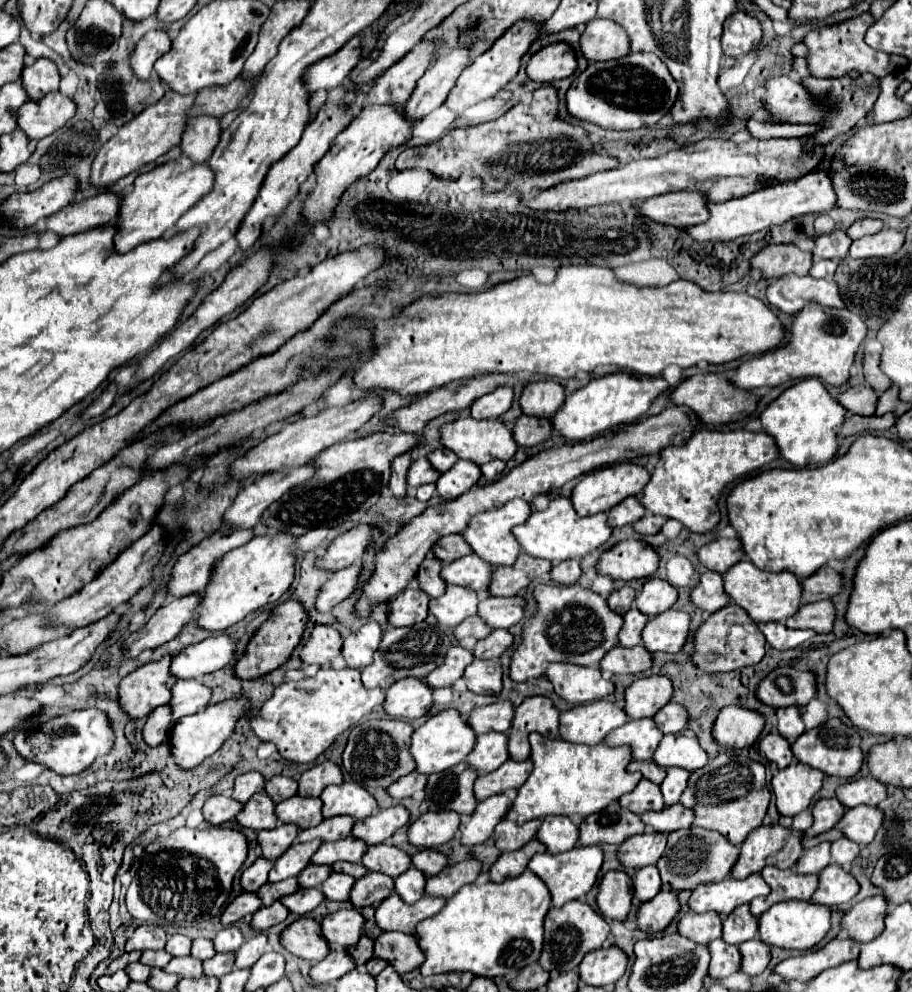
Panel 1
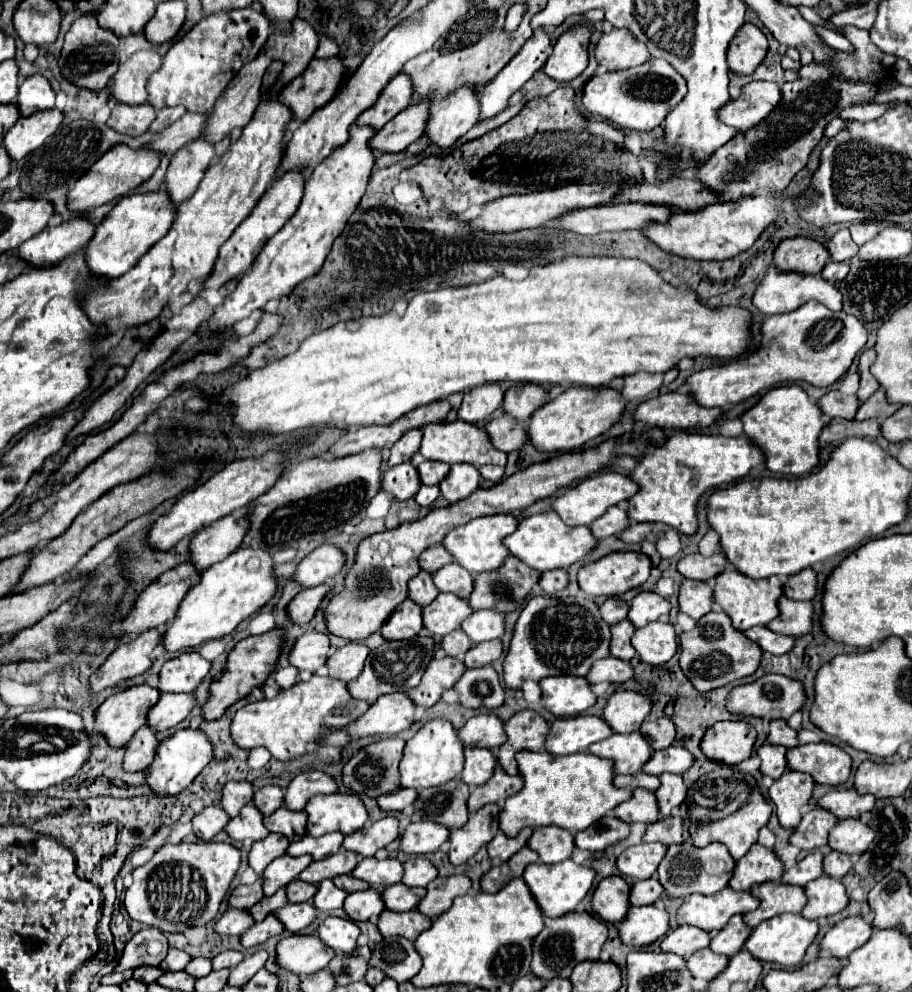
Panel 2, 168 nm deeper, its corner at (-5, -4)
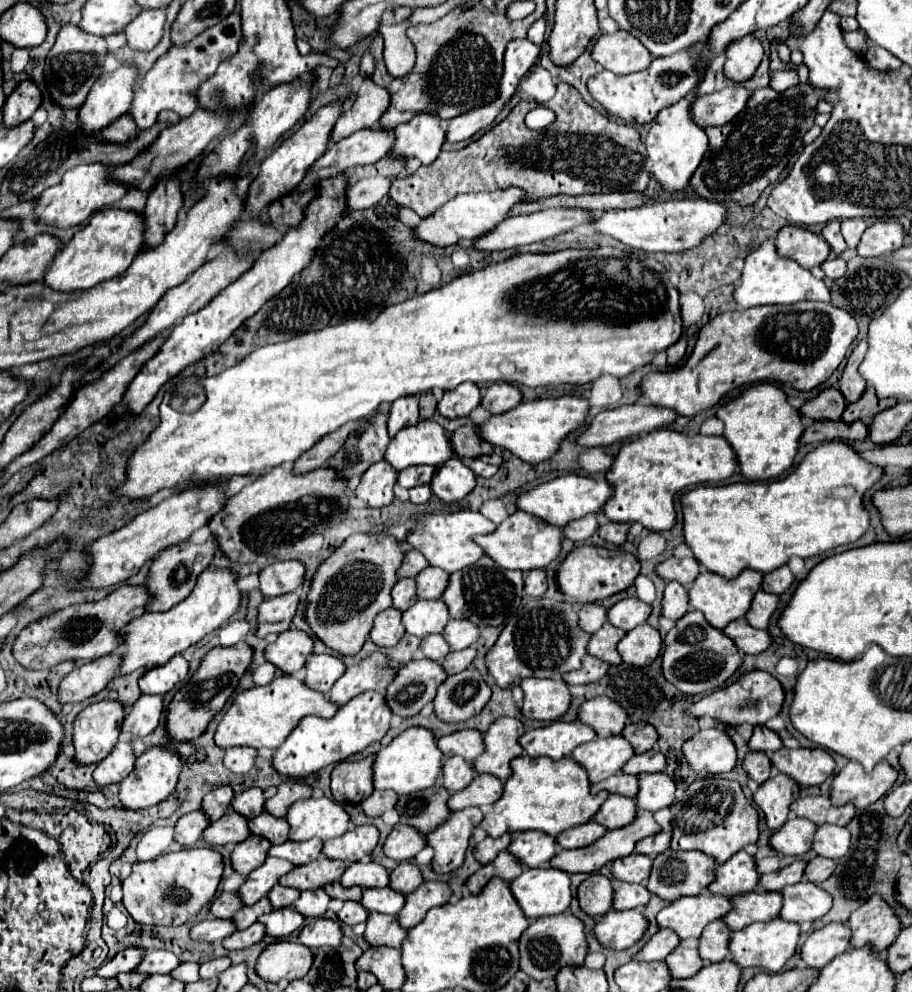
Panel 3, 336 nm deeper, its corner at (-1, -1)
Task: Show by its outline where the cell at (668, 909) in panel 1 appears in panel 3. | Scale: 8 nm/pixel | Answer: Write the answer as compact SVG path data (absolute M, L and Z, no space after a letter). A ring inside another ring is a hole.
M611 910L595 924L595 934L605 948L625 950L639 942L647 928L649 920L641 910Z

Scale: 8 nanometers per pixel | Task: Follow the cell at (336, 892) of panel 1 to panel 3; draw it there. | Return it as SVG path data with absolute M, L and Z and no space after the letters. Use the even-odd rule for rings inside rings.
M317 888L313 892L301 892L299 900L293 904L295 910L299 910L303 916L323 916L329 906L329 896L323 888Z

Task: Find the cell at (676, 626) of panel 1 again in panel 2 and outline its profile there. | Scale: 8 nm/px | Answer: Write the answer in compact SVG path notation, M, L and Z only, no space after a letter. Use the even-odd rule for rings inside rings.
M655 621L637 629L631 637L631 645L635 647L641 661L649 665L663 665L677 651L677 635L671 623Z

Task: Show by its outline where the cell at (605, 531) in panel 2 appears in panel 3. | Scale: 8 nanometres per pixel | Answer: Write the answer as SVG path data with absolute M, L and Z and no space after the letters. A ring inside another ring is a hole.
M589 514L585 518L579 518L579 520L573 520L571 524L567 524L563 528L565 532L565 538L573 540L573 542L583 542L587 538L591 538L599 528L599 522L597 522L597 514Z

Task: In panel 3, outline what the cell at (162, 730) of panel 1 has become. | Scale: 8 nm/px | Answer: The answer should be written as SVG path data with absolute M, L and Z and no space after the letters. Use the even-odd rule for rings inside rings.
M121 740L113 748L113 752L99 762L99 766L93 772L93 778L99 786L107 784L119 784L129 772L135 768L135 752L131 740Z

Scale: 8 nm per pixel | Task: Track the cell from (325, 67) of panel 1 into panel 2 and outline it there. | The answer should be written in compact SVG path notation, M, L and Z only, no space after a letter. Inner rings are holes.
M337 57L313 59L303 75L281 89L279 99L293 111L293 115L305 121L315 109L333 99L343 83L343 75L345 69Z

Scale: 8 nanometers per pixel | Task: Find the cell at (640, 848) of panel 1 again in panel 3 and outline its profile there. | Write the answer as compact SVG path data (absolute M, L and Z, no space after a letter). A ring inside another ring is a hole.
M629 854L625 858L617 858L611 866L611 874L621 882L647 882L651 872L653 858L641 854Z

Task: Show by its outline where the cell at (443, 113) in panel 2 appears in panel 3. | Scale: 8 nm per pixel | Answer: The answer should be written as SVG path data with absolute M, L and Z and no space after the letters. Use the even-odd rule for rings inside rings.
M425 112L413 116L413 120L399 124L395 128L397 142L391 150L391 156L419 158L423 164L431 164L445 142L445 126L437 116L425 116Z

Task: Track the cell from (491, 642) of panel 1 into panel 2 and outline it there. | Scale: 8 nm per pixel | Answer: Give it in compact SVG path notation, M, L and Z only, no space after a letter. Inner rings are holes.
M493 639L493 641L485 641L485 643L471 647L465 653L463 663L467 669L477 669L477 667L485 667L485 665L493 663L499 655L501 655L501 641Z

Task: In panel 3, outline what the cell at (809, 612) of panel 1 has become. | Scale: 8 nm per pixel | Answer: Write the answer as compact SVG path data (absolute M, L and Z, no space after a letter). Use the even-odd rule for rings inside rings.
M759 590L759 592L755 594L755 598L753 598L751 610L747 612L747 622L749 622L753 628L767 630L769 620L771 620L771 616L775 614L775 610L777 610L777 596Z

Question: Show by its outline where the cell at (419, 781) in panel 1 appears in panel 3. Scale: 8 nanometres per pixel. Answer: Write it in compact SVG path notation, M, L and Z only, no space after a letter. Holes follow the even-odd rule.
M375 790L367 800L361 802L361 808L367 816L381 816L385 810L391 810L395 808L399 796L395 792L389 792L389 790Z

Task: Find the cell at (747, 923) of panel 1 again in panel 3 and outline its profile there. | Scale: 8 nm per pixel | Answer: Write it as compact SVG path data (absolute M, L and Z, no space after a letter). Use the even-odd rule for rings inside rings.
M713 920L711 924L707 924L699 942L699 952L705 964L721 962L729 956L729 936L731 930L723 920Z

